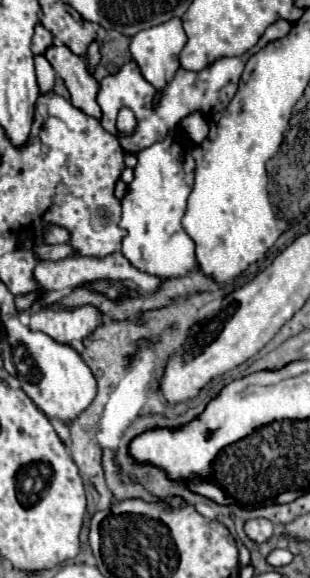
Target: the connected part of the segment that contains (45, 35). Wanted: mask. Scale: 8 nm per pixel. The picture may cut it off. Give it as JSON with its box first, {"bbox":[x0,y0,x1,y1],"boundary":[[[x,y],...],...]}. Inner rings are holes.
{"bbox":[32,25,54,55],"boundary":[[[42,25],[36,27],[36,33],[34,33],[34,39],[32,39],[32,53],[34,55],[44,55],[48,47],[54,45],[54,37],[48,29],[44,29]]]}

